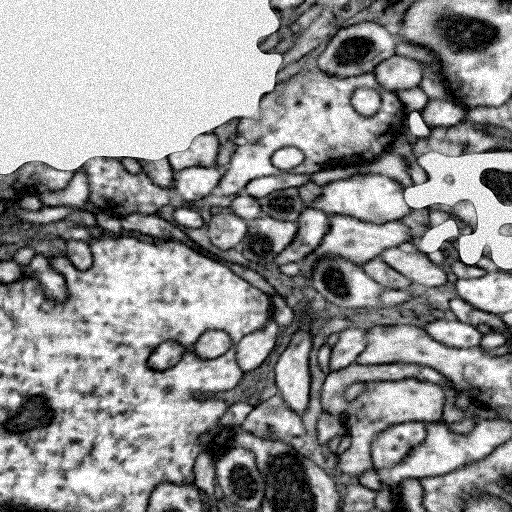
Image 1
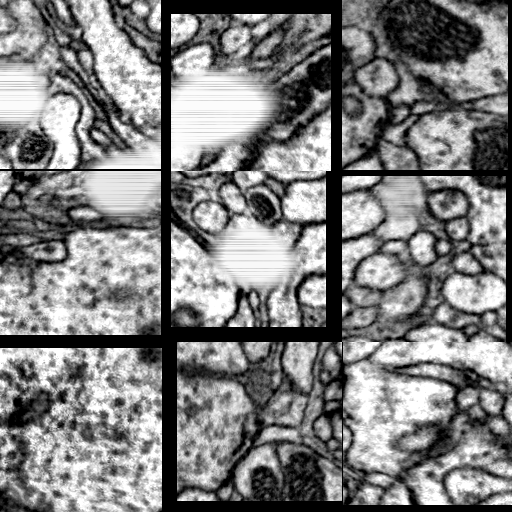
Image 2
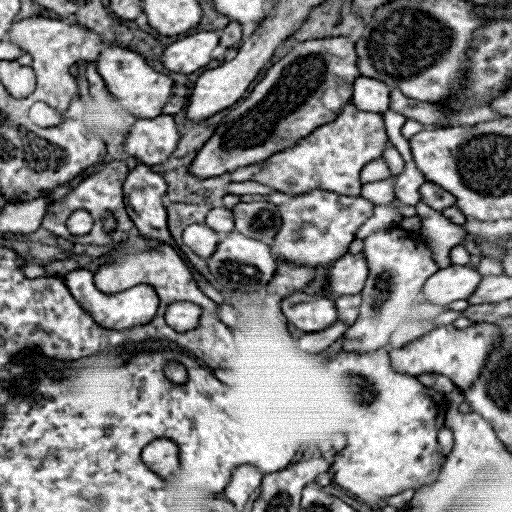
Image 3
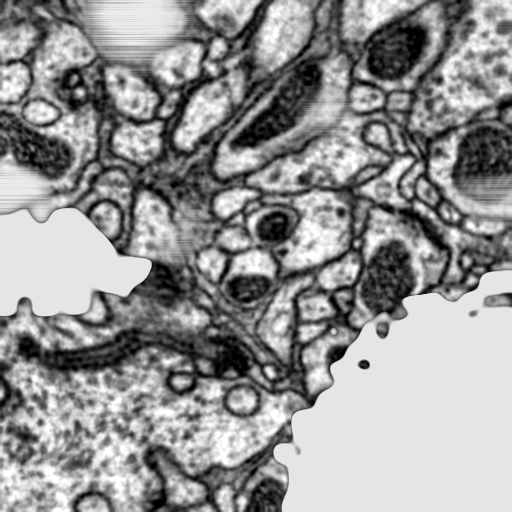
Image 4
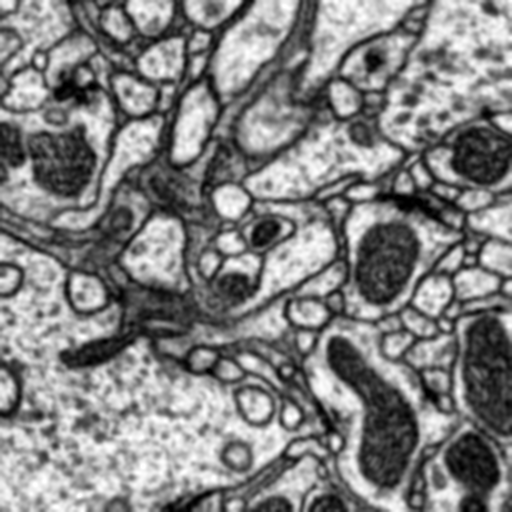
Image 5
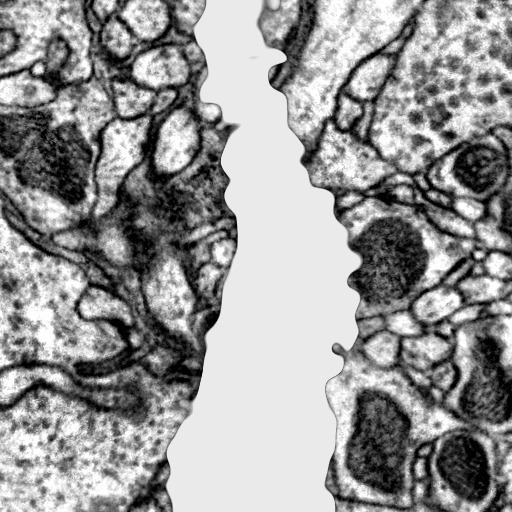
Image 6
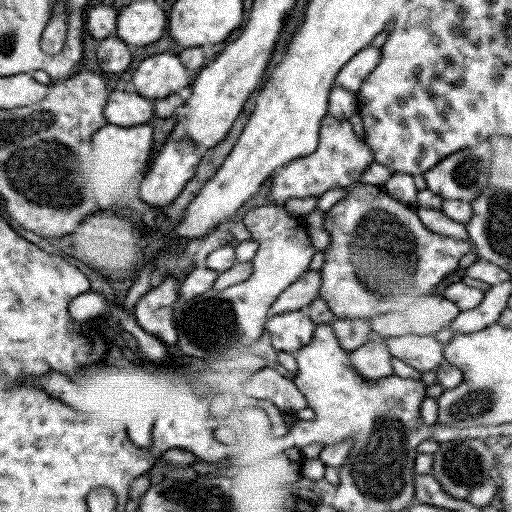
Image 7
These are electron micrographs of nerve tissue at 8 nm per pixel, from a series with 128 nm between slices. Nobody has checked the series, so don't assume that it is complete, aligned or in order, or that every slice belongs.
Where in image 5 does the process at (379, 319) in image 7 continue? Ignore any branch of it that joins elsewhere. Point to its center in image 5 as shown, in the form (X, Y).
(422, 327)

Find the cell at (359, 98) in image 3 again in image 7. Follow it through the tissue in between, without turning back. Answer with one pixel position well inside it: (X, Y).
(343, 105)

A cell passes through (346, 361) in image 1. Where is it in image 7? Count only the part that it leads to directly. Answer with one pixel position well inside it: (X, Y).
(384, 255)

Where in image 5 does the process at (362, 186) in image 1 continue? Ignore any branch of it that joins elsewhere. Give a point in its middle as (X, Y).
(313, 247)

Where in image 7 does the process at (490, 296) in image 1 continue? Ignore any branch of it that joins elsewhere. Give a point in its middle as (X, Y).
(433, 313)

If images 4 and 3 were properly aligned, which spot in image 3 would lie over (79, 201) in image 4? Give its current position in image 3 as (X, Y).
(82, 204)

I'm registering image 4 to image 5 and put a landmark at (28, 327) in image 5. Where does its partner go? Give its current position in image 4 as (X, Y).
(27, 330)

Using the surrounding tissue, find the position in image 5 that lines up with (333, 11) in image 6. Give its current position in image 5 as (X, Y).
(322, 0)

